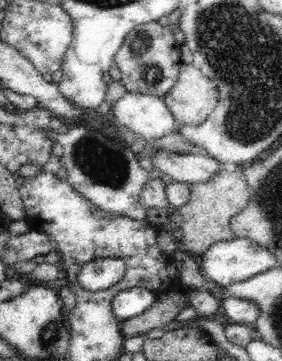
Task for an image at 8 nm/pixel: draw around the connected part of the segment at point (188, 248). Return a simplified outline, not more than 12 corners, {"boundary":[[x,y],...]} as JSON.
{"boundary":[[243,166],[191,183],[179,249],[199,258],[235,239],[247,207]]}

